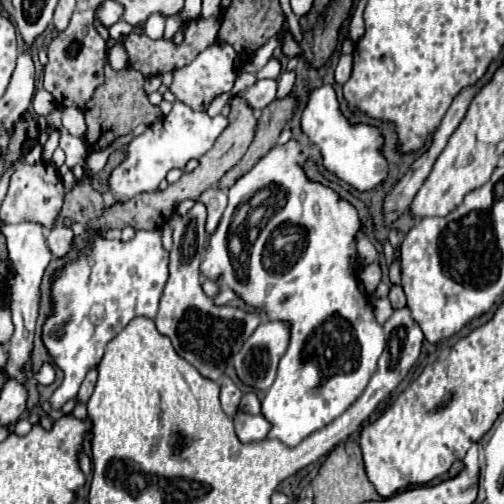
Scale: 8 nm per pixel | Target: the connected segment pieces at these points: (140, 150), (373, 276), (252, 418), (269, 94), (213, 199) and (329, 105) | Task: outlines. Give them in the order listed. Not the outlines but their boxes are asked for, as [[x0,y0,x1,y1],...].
[[110,103,228,201],[358,261,382,299],[234,411,270,443],[236,79,276,113],[200,189,228,237],[300,85,390,193]]

